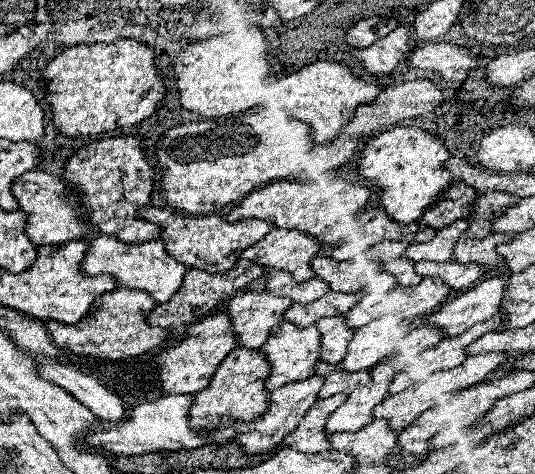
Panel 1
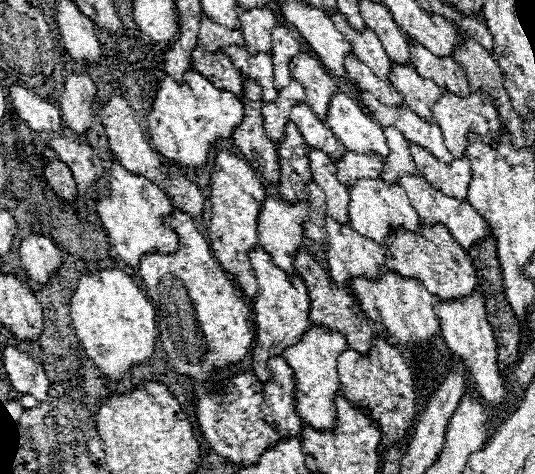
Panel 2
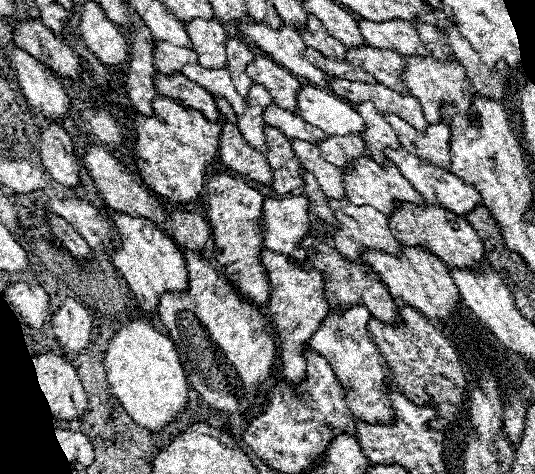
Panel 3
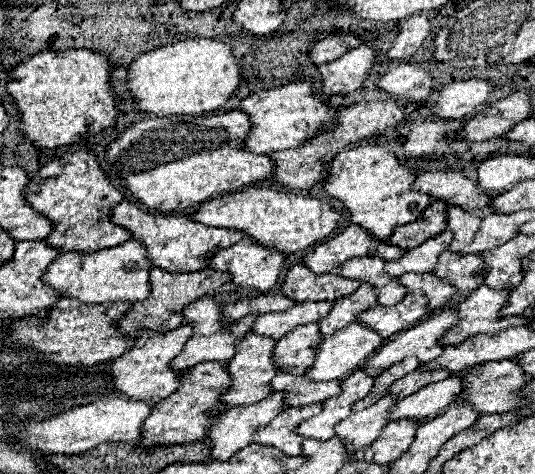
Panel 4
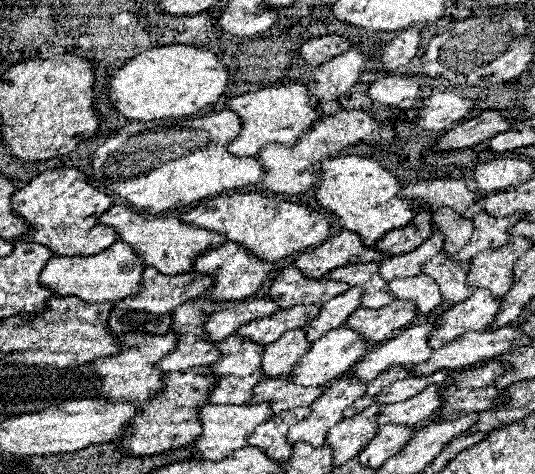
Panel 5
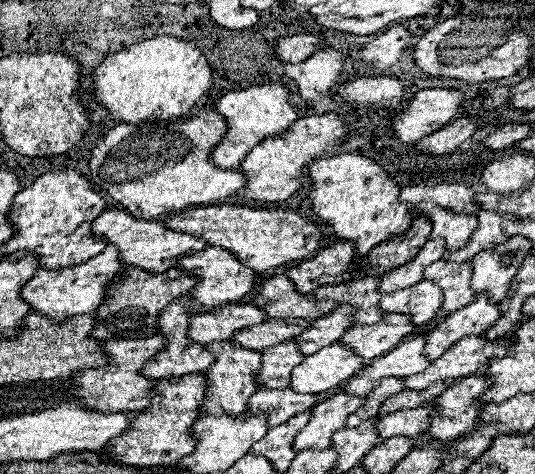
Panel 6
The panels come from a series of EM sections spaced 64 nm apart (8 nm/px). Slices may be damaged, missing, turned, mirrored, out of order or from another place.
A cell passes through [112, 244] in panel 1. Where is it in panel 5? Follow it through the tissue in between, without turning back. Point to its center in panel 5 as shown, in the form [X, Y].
[117, 273]

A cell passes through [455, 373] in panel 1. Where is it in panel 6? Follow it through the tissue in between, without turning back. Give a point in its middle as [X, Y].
[408, 423]

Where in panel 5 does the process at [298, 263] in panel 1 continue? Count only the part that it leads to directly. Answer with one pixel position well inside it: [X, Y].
[238, 276]

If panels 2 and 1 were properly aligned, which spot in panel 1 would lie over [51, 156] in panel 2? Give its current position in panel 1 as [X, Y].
[379, 29]

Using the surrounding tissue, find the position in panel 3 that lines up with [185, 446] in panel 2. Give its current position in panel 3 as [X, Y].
[233, 467]

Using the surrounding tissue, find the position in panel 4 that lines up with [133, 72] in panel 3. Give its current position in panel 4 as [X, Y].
[466, 180]

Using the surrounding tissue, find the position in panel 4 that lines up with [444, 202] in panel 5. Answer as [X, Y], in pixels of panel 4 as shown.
[446, 203]

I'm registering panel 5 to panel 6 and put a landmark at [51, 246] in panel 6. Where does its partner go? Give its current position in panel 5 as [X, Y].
[53, 241]

